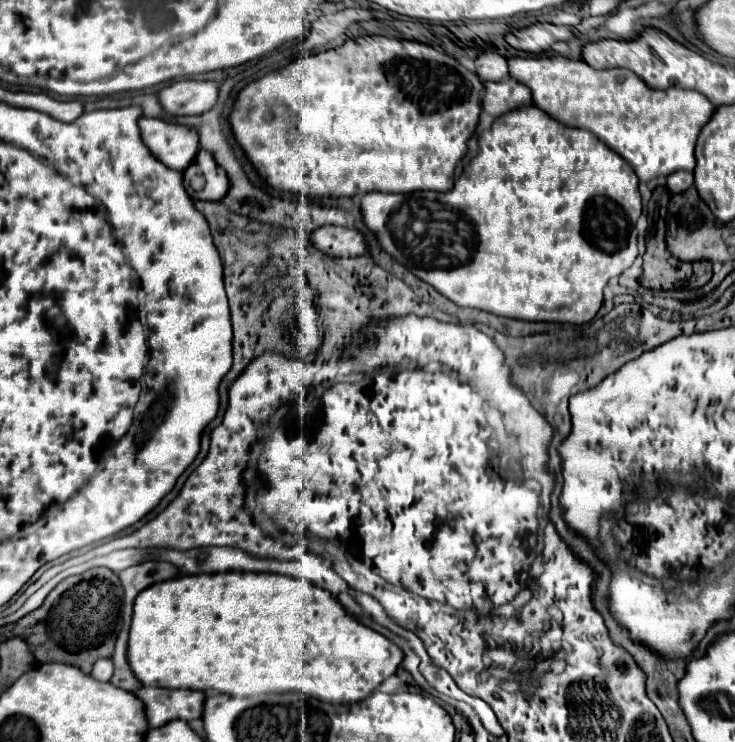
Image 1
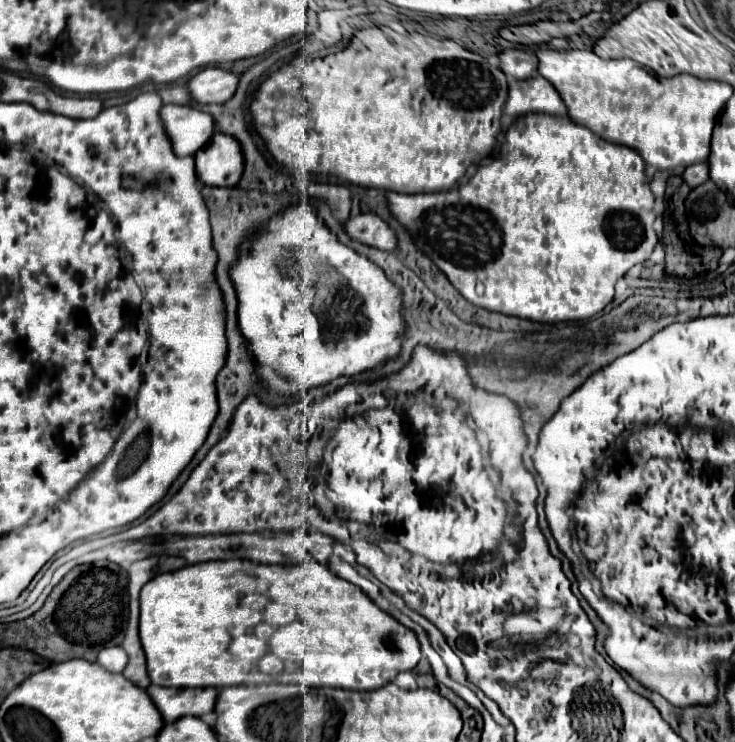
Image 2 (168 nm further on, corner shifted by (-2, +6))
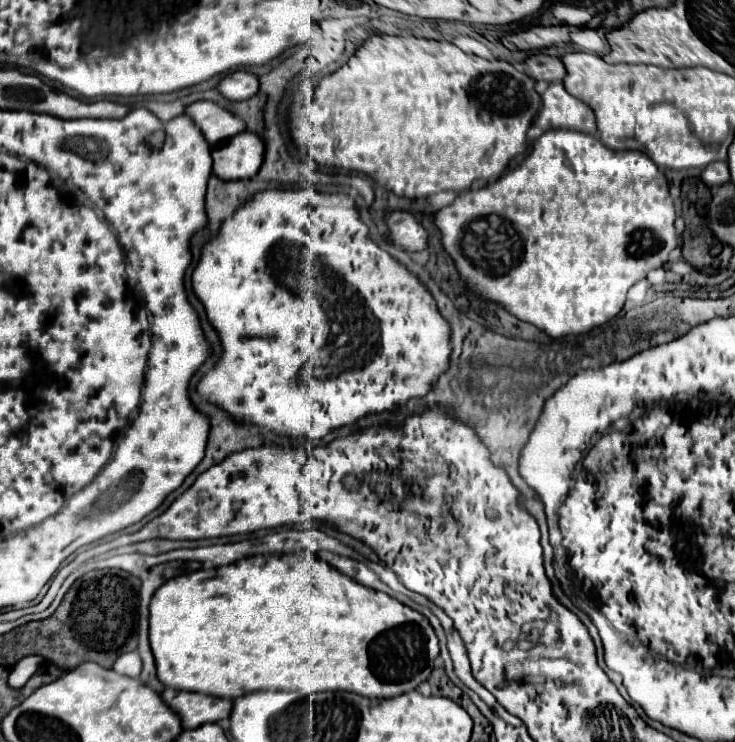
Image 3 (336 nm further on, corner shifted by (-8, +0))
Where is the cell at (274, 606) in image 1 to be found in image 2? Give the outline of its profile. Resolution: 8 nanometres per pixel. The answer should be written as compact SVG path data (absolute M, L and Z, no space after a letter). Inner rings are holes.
M314 558L304 560L296 566L280 566L280 564L258 564L252 560L216 560L216 562L204 562L204 564L192 564L184 566L174 572L160 574L158 578L150 580L140 594L140 640L146 652L148 660L148 674L152 678L152 684L158 686L174 686L174 688L186 688L186 686L242 686L242 684L254 684L254 676L262 676L262 682L282 682L282 684L300 684L300 686L334 686L334 688L346 688L346 690L376 690L388 682L394 682L398 672L412 670L420 658L420 642L416 634L400 624L396 618L380 610L358 586L338 578L326 564L316 562Z

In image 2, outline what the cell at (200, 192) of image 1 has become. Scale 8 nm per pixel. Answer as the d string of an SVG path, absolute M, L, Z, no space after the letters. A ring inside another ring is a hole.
M216 132L194 158L196 174L208 186L236 186L244 172L242 146L230 134Z

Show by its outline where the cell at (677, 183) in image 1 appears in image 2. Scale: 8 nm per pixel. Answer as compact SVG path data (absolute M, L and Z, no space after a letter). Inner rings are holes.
M700 162L700 164L692 164L684 170L684 180L688 182L690 188L696 188L700 186L702 182L706 182L710 176L708 176L708 164L706 162Z

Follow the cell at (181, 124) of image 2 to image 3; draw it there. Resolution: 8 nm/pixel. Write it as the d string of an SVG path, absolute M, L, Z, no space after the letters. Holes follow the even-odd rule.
M208 100L190 104L184 114L188 114L188 118L202 130L210 146L244 130L244 122L238 116L226 112L224 108Z

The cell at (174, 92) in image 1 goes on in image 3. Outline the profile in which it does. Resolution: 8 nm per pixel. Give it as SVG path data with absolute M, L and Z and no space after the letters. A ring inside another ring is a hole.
M236 70L228 76L224 76L216 88L226 100L246 100L258 92L258 78L250 72Z

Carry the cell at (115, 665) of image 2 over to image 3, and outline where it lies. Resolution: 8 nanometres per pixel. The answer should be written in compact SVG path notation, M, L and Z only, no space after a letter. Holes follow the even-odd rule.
M128 652L128 654L122 654L122 656L114 662L112 670L118 672L118 674L124 674L124 676L132 676L132 678L134 678L134 676L138 676L140 670L142 670L142 660L140 660L138 652Z

